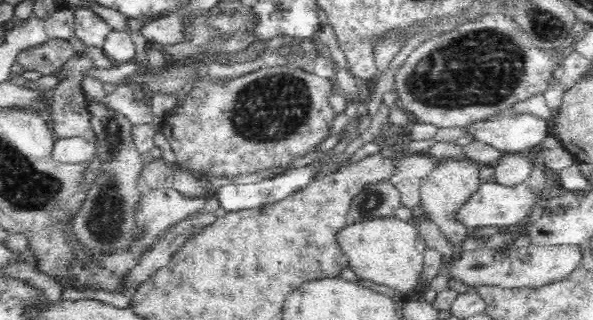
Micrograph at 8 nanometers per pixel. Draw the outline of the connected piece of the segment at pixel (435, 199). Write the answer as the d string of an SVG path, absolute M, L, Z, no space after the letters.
M467 158L442 159L437 162L437 167L422 182L420 193L420 204L426 217L431 219L441 229L447 240L455 246L455 253L462 252L462 245L466 241L467 226L457 220L457 211L469 197L475 194L482 185L479 179L481 165Z

